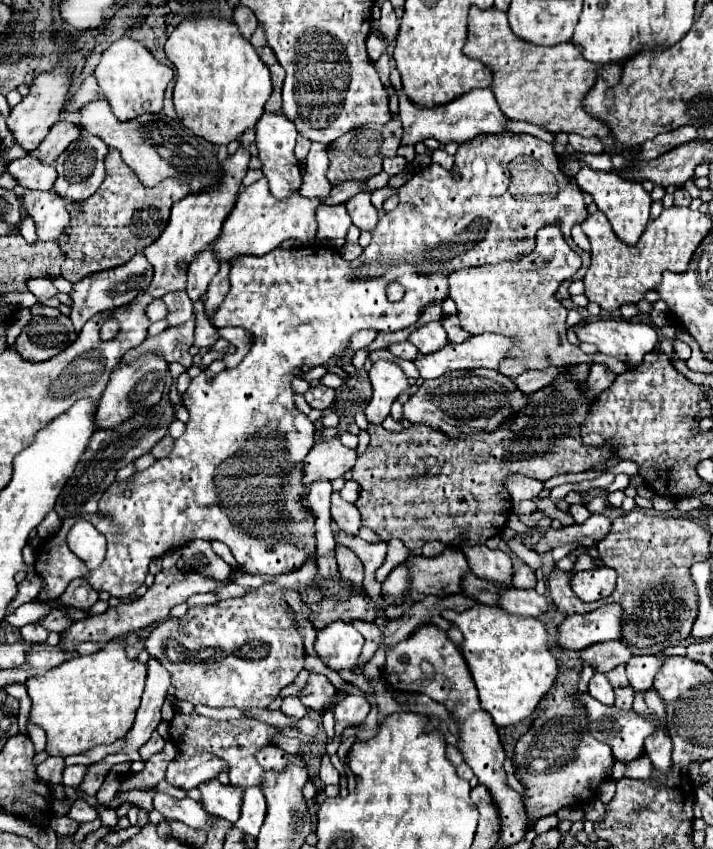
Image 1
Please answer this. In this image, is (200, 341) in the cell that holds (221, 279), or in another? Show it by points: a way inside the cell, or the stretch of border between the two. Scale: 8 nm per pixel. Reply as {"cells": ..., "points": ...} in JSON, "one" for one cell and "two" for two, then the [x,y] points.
{"cells":"two","points":[[203,299],[203,303],[205,304],[203,305],[203,307],[205,307],[205,317],[208,320],[212,320]]}

